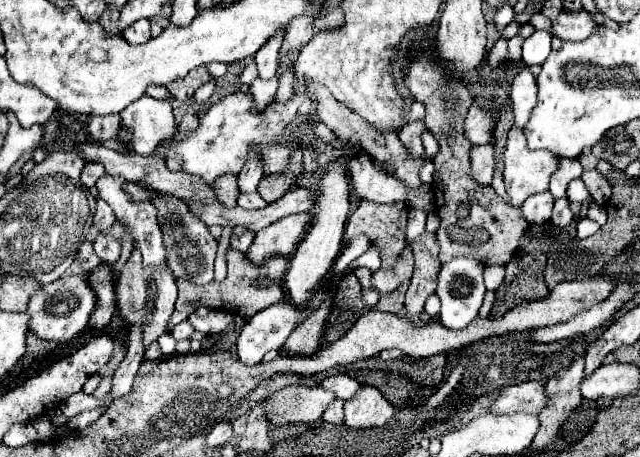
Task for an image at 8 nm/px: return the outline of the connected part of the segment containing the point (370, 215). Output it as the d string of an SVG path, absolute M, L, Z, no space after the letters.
M361 202L359 208L349 216L347 224L345 224L345 244L349 244L351 238L365 234L369 236L371 244L379 250L381 254L381 268L393 268L393 264L397 262L399 254L405 248L404 230L407 223L407 206L404 202L395 202L391 204L373 204L373 202Z

